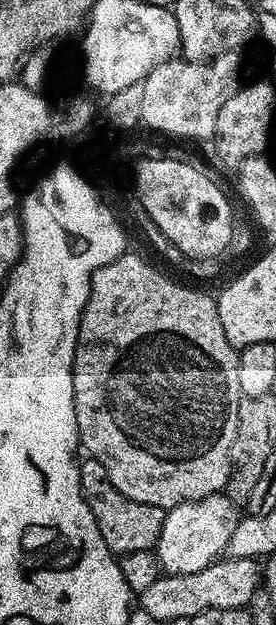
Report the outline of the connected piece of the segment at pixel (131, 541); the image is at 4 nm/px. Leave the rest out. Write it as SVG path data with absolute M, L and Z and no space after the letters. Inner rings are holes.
M85 457L79 463L80 490L84 499L90 503L98 528L102 532L102 540L112 549L113 554L123 556L130 552L142 552L152 550L155 547L158 536L162 532L165 511L157 506L142 504L138 500L130 500L110 484L106 476L106 468L98 464L98 460Z

